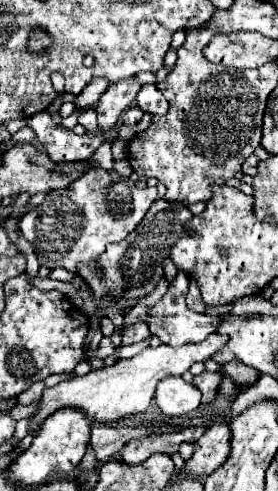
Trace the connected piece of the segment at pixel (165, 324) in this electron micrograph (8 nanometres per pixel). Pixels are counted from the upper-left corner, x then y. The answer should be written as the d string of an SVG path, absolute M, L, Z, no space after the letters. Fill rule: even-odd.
M179 271L175 281L169 285L167 293L161 297L161 301L157 301L153 305L153 309L147 311L147 325L151 329L151 335L157 335L161 339L161 343L167 343L167 345L173 345L173 347L181 347L185 343L199 343L207 335L215 333L219 317L207 317L207 315L191 311L185 305L187 287L189 287L189 275L185 271Z

